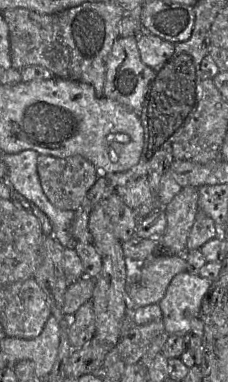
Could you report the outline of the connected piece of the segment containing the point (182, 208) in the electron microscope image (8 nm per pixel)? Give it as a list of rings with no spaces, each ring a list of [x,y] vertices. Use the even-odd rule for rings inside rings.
[[[185,187],[164,208],[167,225],[160,237],[161,253],[184,255],[187,239],[198,213],[199,191]]]

